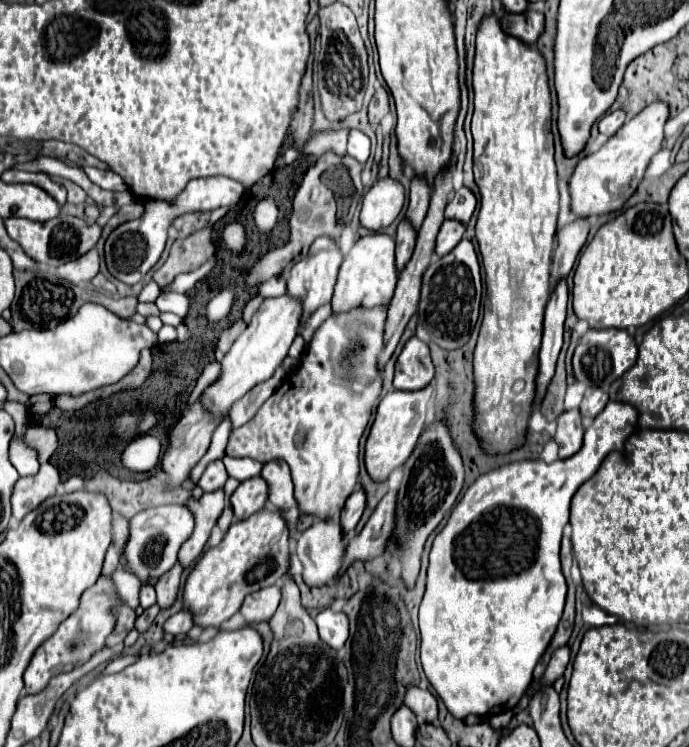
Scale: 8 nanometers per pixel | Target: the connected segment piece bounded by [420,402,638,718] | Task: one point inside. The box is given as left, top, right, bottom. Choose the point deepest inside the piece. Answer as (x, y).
(495, 593)

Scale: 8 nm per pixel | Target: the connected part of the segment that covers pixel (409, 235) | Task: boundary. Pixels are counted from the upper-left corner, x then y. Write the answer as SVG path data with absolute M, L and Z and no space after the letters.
M402 220L398 224L398 232L396 232L396 270L398 272L408 264L414 244L416 244L416 232L412 230L412 226L406 220Z

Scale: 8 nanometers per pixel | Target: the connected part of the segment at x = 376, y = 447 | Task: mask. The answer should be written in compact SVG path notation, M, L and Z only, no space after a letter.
M426 386L424 390L418 390L418 392L392 390L380 400L374 424L370 428L370 434L368 434L368 440L364 446L364 466L374 482L384 482L394 468L402 466L408 460L408 456L414 450L418 436L426 424L426 408L428 408L430 394L432 394L430 386Z

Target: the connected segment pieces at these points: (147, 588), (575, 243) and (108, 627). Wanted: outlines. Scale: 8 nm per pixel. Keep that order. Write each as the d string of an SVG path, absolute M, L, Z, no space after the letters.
M144 584L144 586L140 588L140 606L142 606L142 608L150 608L154 602L156 602L156 592L154 592L154 586Z
M574 220L558 234L558 246L552 256L552 282L550 286L556 286L556 278L568 278L570 270L574 268L574 262L578 258L578 252L582 250L586 236L588 236L590 224L588 220Z
M100 578L92 588L88 588L80 598L78 610L74 614L70 614L58 626L58 630L44 644L40 644L38 650L34 652L30 664L24 672L24 692L26 694L38 694L40 690L44 690L44 686L48 686L50 678L54 678L62 672L70 672L76 666L88 662L90 656L104 646L106 636L114 628L114 616L112 616L110 608L116 604L118 602L116 602L110 578Z

